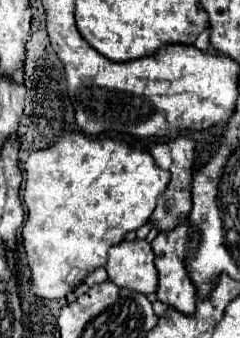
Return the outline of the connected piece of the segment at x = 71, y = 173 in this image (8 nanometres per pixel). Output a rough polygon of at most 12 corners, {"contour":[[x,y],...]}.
{"contour":[[69,133],[25,161],[31,293],[63,299],[169,175]]}

